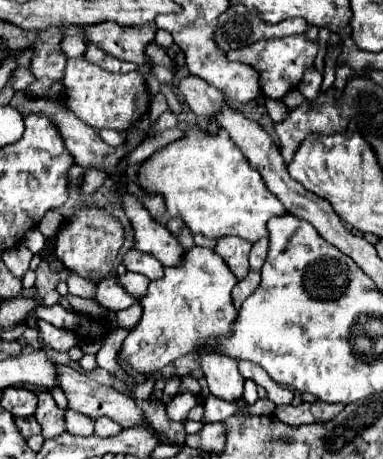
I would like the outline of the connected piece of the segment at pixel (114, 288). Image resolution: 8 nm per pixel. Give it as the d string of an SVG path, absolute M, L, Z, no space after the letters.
M110 275L110 277L106 277L102 283L98 283L96 301L100 301L100 303L102 303L106 309L110 309L110 311L120 311L120 309L126 309L126 307L138 303L140 299L132 297L132 295L118 283L118 275Z

